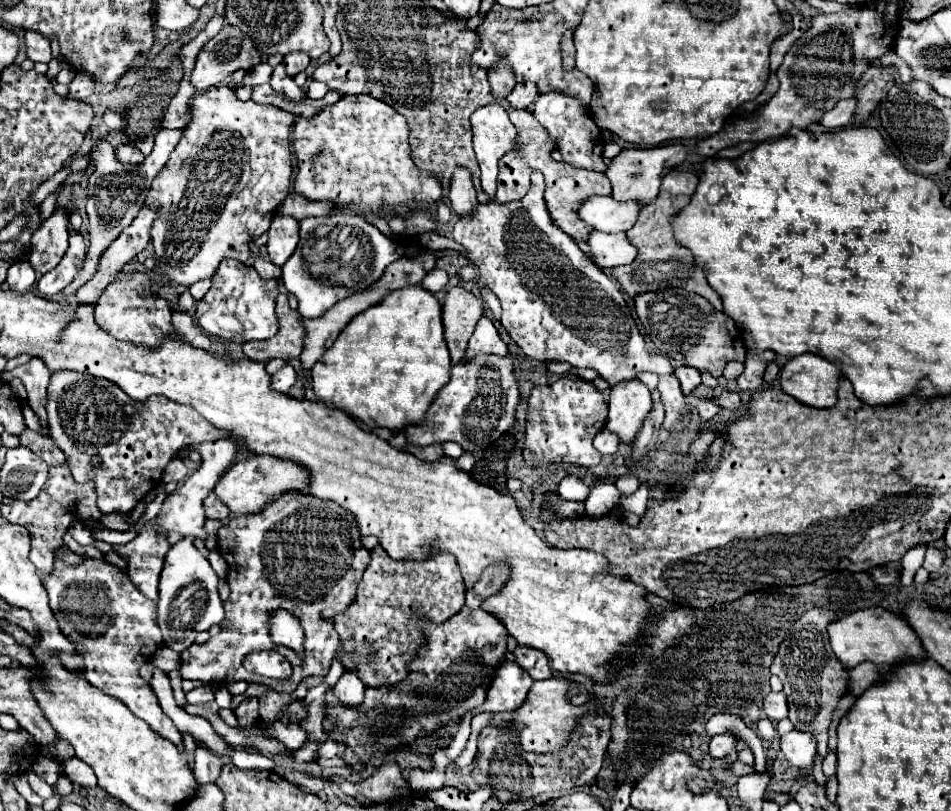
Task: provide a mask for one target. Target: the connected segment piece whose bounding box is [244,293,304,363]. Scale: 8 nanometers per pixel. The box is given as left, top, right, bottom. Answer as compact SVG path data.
M280 293L278 301L278 333L264 341L248 341L244 343L244 355L250 361L266 363L274 357L300 357L300 347L304 341L304 329L300 323L298 311L288 307L288 295Z

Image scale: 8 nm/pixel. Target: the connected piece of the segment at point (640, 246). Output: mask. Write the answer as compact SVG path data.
M672 169L662 181L662 187L660 187L660 193L658 193L656 201L642 207L634 229L630 229L626 233L628 239L638 249L638 257L636 257L636 263L632 263L632 265L614 267L612 275L616 277L620 287L630 297L634 297L638 293L646 293L646 291L664 289L664 287L682 287L682 289L688 289L692 293L702 295L704 299L712 301L714 309L722 311L722 297L708 285L706 275L704 275L702 267L698 267L694 263L694 257L692 257L690 249L682 247L674 239L672 225L670 225L670 219L690 203L690 197L694 195L696 185L698 185L698 177L694 173L688 173L684 169Z

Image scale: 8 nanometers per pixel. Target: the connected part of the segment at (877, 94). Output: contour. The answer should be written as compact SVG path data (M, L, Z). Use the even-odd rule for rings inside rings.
M870 65L868 71L860 77L856 83L856 93L854 97L858 99L854 119L856 125L862 125L870 113L876 109L880 99L884 99L884 93L894 85L894 79L890 73L886 73L880 65Z

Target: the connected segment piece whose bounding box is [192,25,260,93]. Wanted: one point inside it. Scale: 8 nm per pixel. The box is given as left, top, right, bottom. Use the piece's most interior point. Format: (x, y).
(230, 50)

